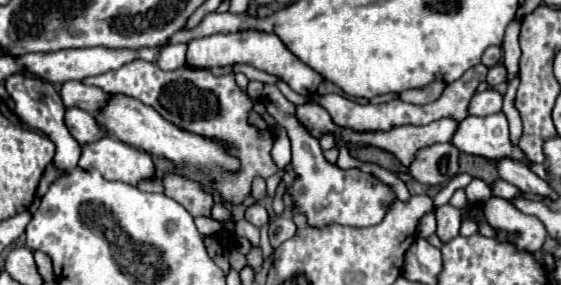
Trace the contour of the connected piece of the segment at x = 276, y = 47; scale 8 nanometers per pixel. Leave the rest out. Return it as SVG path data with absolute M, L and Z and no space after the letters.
M244 30L244 32L234 32L234 34L214 34L206 38L196 38L188 42L188 52L186 52L186 62L188 66L202 66L202 68L214 68L214 66L232 66L232 64L250 64L256 70L274 74L282 78L294 92L298 94L314 94L318 84L322 82L322 76L300 62L286 46L280 42L276 34L264 32L264 30Z

